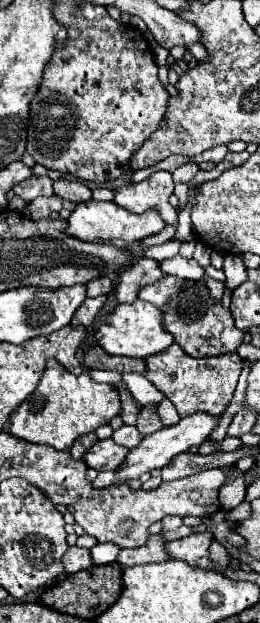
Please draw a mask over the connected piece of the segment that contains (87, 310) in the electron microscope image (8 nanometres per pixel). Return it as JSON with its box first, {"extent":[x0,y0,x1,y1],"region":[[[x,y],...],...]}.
{"extent":[72,297,106,327],"region":[[[96,297],[96,299],[86,299],[82,305],[80,305],[80,311],[76,311],[74,319],[72,319],[72,325],[84,325],[84,327],[90,327],[98,315],[98,311],[102,309],[106,297]]]}

